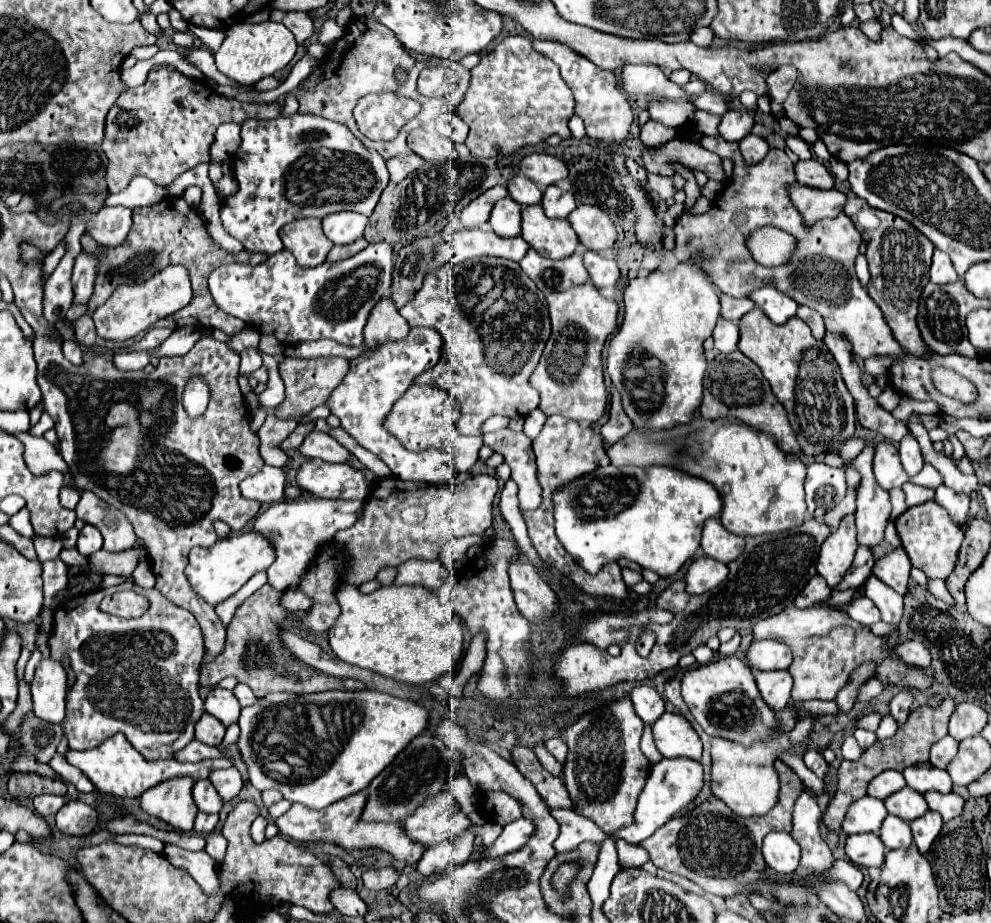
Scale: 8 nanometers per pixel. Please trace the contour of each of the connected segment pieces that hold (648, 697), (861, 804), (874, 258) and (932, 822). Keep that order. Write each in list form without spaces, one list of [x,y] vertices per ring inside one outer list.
[[[638,685],[632,691],[632,703],[644,725],[654,725],[656,719],[664,713],[664,701],[652,687],[646,685]]]
[[[866,795],[850,807],[850,811],[844,819],[842,831],[848,835],[852,835],[852,833],[878,833],[886,815],[888,815],[888,811],[884,807],[884,801]]]
[[[848,197],[844,205],[844,213],[854,221],[856,229],[862,233],[862,239],[868,241],[868,265],[870,265],[870,283],[868,283],[868,295],[878,303],[878,307],[884,313],[886,323],[890,325],[894,337],[902,347],[906,347],[908,353],[926,355],[926,345],[918,333],[916,325],[916,313],[918,313],[918,299],[928,279],[930,269],[930,257],[934,251],[934,245],[918,233],[910,223],[902,221],[900,217],[894,217],[886,211],[872,209],[864,199],[860,197]]]
[[[926,811],[922,817],[914,819],[910,827],[916,847],[920,849],[920,853],[926,853],[942,829],[942,817],[936,811]]]

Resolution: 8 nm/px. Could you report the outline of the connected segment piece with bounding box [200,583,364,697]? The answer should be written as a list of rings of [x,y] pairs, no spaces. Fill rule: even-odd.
[[[268,583],[260,587],[256,593],[252,593],[232,617],[228,629],[226,629],[226,647],[224,651],[210,663],[206,663],[200,671],[200,685],[202,687],[216,687],[216,683],[224,677],[234,677],[240,683],[246,683],[256,697],[266,697],[274,691],[286,691],[296,695],[308,695],[308,693],[320,693],[320,691],[360,691],[364,685],[354,679],[340,679],[330,677],[290,653],[290,649],[284,647],[280,633],[282,633],[282,621],[290,615],[280,605],[282,593],[272,589]]]

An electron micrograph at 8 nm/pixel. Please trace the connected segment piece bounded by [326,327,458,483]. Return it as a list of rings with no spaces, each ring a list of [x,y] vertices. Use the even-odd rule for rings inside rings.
[[[412,327],[404,339],[368,347],[360,357],[348,359],[350,369],[346,377],[326,401],[326,407],[330,407],[330,413],[342,421],[342,429],[346,433],[350,433],[362,447],[378,455],[396,477],[408,481],[448,483],[458,475],[452,455],[448,451],[434,447],[424,451],[410,451],[384,427],[384,421],[394,401],[410,387],[414,377],[422,375],[424,371],[432,369],[438,363],[440,349],[442,349],[440,335],[430,327]]]

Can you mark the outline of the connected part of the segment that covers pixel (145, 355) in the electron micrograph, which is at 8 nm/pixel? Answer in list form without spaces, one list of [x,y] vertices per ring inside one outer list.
[[[138,351],[138,353],[118,353],[112,357],[112,363],[120,371],[136,371],[144,369],[150,363],[150,353],[148,351]]]

